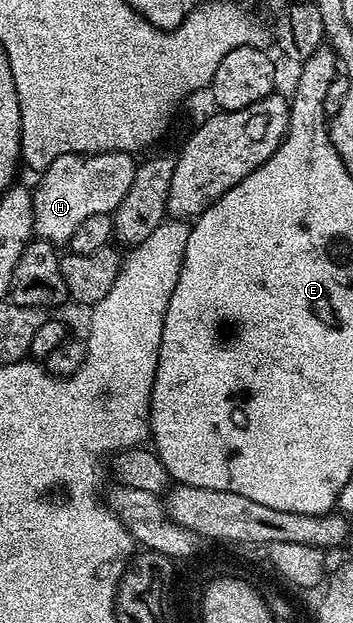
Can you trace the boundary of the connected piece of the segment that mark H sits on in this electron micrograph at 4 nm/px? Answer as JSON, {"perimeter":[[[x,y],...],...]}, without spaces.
{"perimeter":[[[71,152],[62,154],[50,162],[50,166],[44,172],[39,173],[36,188],[31,189],[32,213],[34,214],[33,233],[39,239],[49,240],[57,246],[67,245],[68,239],[78,230],[78,226],[86,218],[93,214],[111,214],[116,211],[118,202],[126,198],[126,192],[130,190],[130,184],[134,182],[137,161],[131,152]]]}

